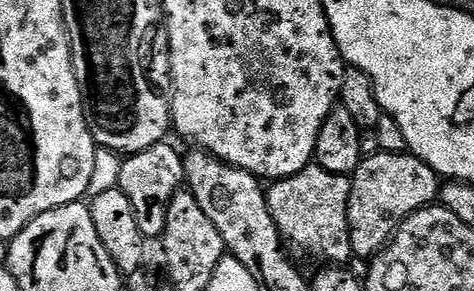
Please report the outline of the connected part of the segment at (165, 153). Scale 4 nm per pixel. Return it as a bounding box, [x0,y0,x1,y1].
[117,142,185,241]

